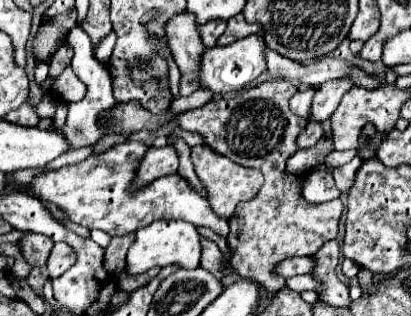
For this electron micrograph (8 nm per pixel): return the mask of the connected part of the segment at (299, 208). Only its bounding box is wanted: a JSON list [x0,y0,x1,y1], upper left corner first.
[176,79,342,295]

